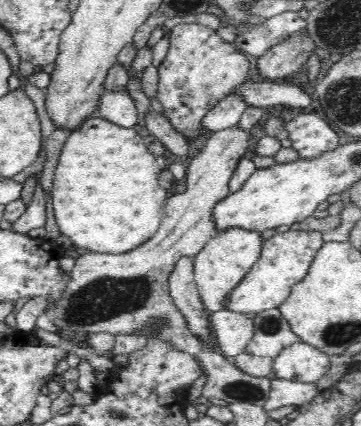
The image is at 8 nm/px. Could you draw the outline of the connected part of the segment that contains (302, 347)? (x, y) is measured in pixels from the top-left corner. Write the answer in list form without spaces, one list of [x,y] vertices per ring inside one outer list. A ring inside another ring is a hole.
[[[302,341],[283,348],[272,361],[274,378],[316,383],[330,368],[329,355]]]

